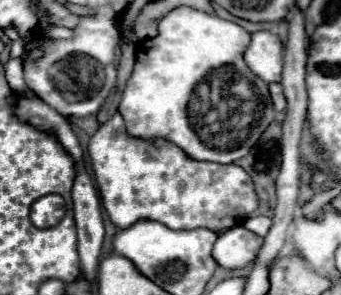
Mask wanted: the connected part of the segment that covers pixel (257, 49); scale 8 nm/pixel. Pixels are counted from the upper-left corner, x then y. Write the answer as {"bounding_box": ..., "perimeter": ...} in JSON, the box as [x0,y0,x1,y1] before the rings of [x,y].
{"bounding_box":[244,31,282,83],"perimeter":[[[258,31],[252,35],[250,47],[244,53],[244,61],[266,83],[280,81],[282,77],[282,43],[278,35],[270,31]]]}

